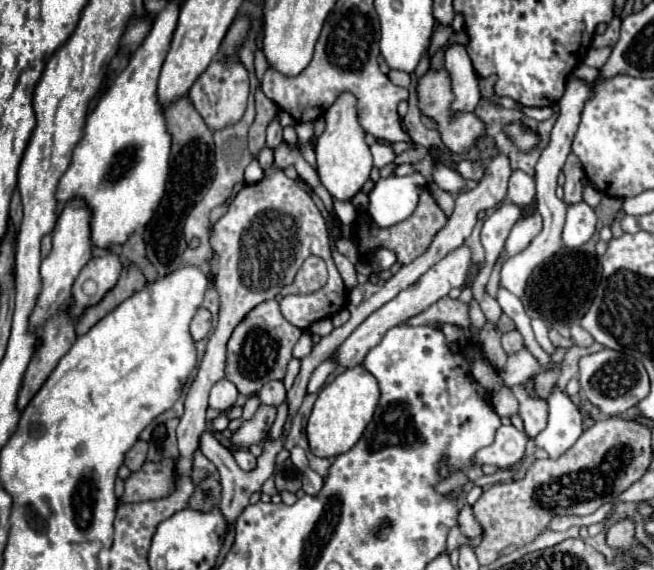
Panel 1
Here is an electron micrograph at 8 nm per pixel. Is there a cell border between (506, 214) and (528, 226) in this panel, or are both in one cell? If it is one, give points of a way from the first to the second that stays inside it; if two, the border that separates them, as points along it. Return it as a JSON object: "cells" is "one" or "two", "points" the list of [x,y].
{"cells":"two","points":[[505,245],[505,241],[509,238],[511,229],[515,226],[515,223],[517,223],[517,221],[519,221],[520,218],[522,218],[524,214]]}

